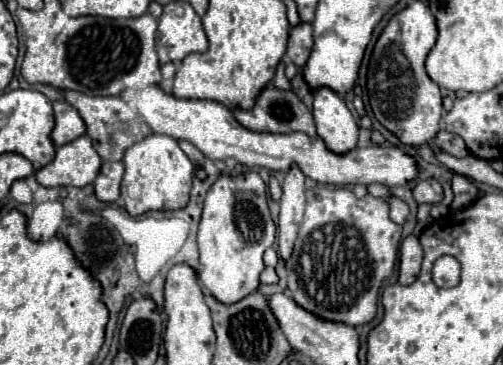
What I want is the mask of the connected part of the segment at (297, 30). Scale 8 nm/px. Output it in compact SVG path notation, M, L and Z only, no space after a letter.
M299 22L297 26L291 26L291 30L289 30L287 58L297 68L301 68L309 58L309 52L311 52L311 46L313 46L313 36L311 34L313 34L313 26L305 24L305 22Z

